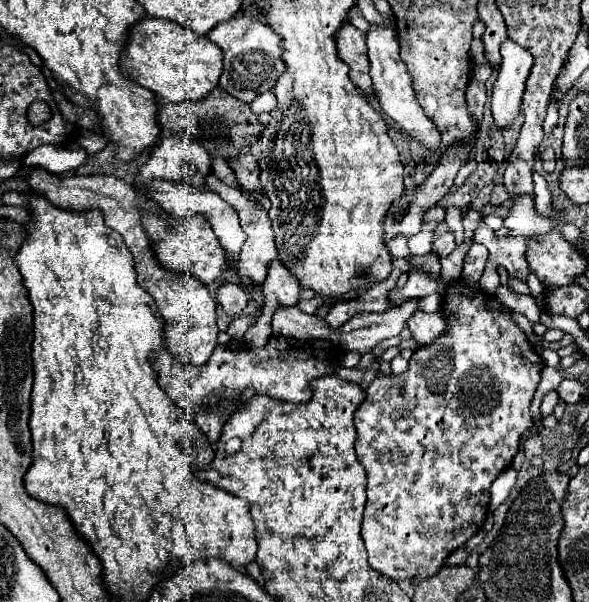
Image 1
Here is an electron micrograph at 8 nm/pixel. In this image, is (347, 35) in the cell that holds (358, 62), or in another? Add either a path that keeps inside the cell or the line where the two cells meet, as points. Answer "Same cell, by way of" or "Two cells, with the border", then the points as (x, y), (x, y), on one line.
Same cell, by way of (350, 49)

